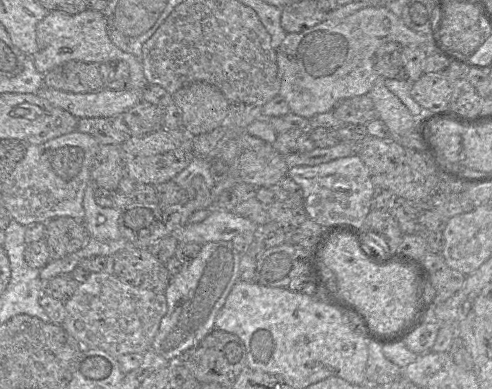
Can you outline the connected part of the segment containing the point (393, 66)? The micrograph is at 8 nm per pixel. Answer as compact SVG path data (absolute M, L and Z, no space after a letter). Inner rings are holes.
M386 42L377 48L373 54L373 67L377 77L408 80L403 47L397 42Z

